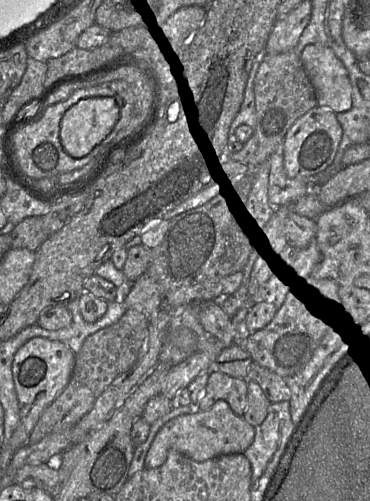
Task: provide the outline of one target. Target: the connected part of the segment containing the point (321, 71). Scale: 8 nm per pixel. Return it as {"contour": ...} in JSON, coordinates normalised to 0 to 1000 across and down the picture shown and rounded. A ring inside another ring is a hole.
{"contour":[[[830,90],[811,112],[859,210],[905,226],[951,216],[951,168],[924,120],[886,92]]]}

